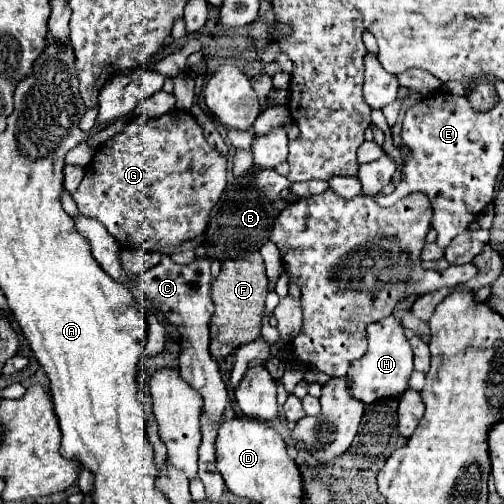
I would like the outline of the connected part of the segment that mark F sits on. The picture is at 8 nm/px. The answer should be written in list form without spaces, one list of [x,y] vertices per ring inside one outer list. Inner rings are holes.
[[[252,253],[244,259],[222,263],[220,275],[212,283],[212,301],[216,311],[210,321],[210,355],[216,361],[224,361],[240,345],[260,337],[260,323],[266,301],[266,269],[260,253]]]

